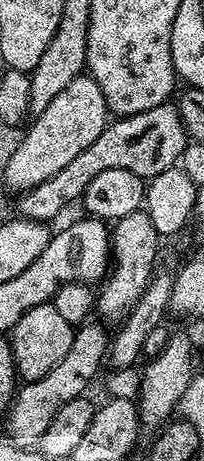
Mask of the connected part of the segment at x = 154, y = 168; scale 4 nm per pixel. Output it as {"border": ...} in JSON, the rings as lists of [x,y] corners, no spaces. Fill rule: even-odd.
{"border":[[[167,102],[156,106],[152,110],[144,110],[140,114],[119,116],[107,123],[106,129],[88,146],[88,150],[80,150],[60,174],[52,174],[35,188],[21,193],[18,199],[19,217],[28,220],[50,222],[53,216],[58,216],[65,210],[66,204],[81,201],[88,190],[88,182],[96,178],[104,170],[132,170],[132,174],[149,178],[160,174],[164,170],[175,167],[188,143],[186,126],[182,115],[173,103]]]}

